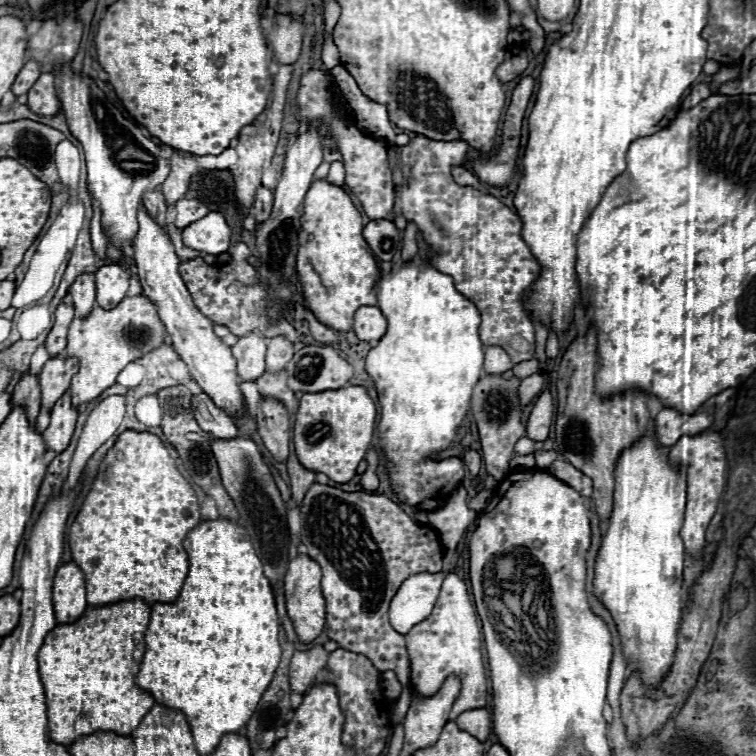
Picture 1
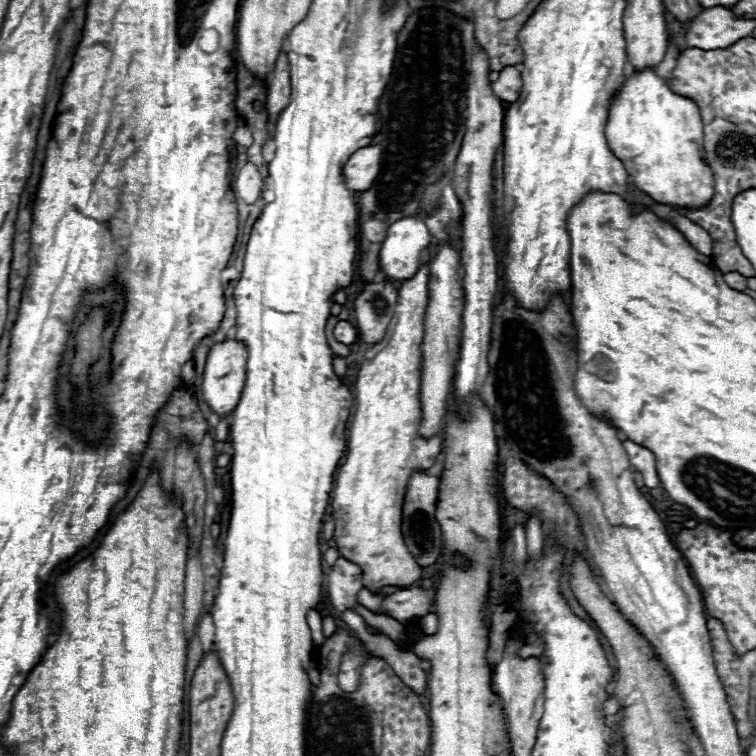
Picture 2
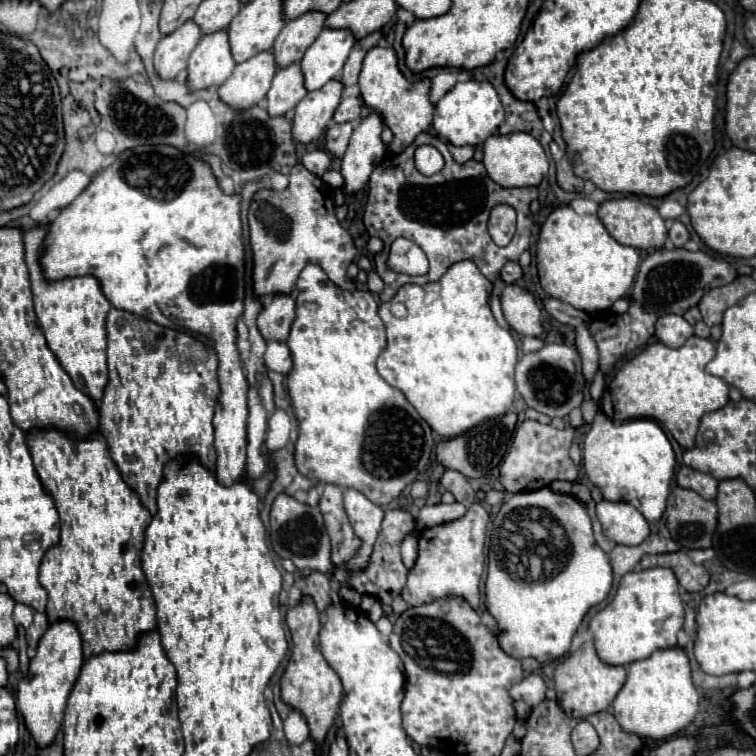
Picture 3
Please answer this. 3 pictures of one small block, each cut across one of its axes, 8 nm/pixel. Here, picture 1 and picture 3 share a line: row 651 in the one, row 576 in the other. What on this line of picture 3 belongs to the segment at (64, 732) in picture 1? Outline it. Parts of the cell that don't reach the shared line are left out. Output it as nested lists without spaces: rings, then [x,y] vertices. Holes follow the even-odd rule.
[[[32,428],[26,434],[26,444],[44,488],[56,502],[62,522],[60,542],[46,550],[40,566],[40,584],[48,592],[48,620],[66,618],[76,622],[86,658],[106,650],[130,650],[140,632],[156,628],[156,602],[140,568],[144,532],[152,514],[142,506],[138,494],[122,480],[100,430],[86,438],[70,438],[70,434],[56,428]]]

